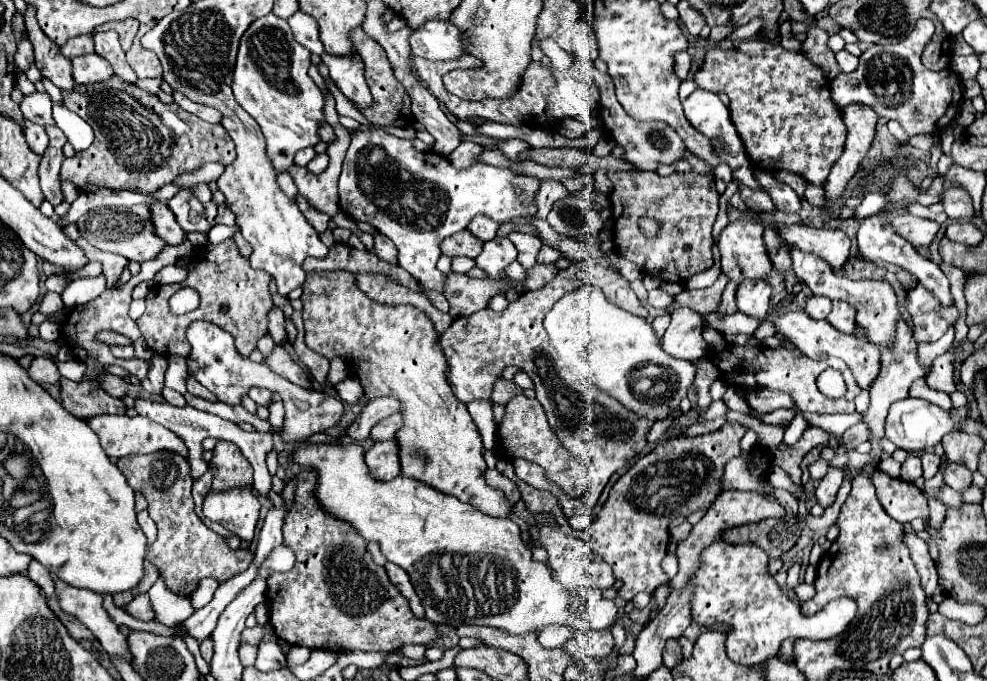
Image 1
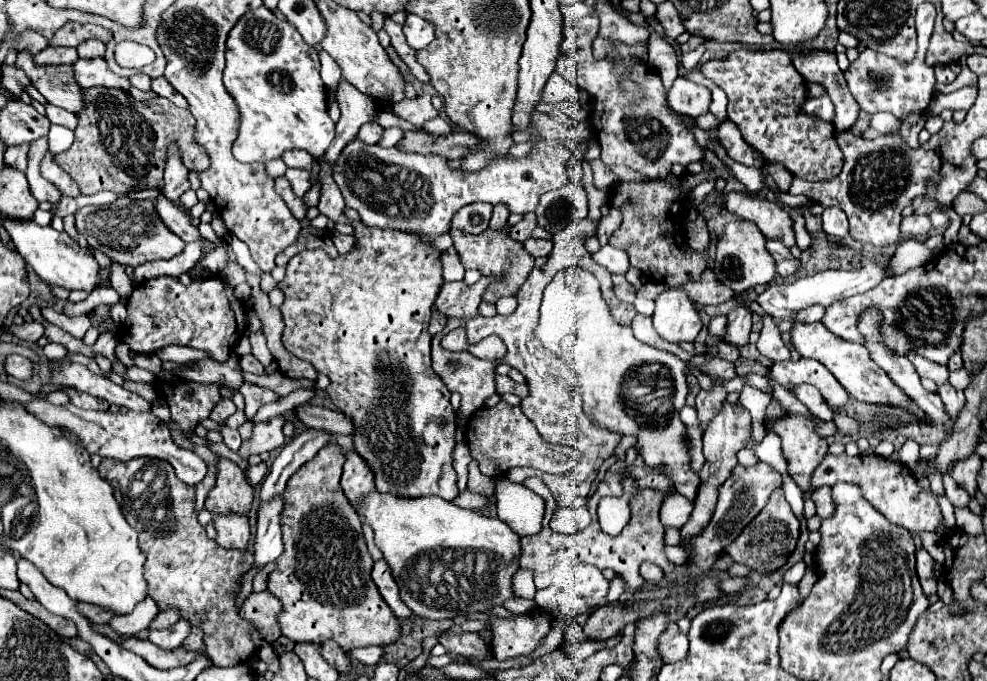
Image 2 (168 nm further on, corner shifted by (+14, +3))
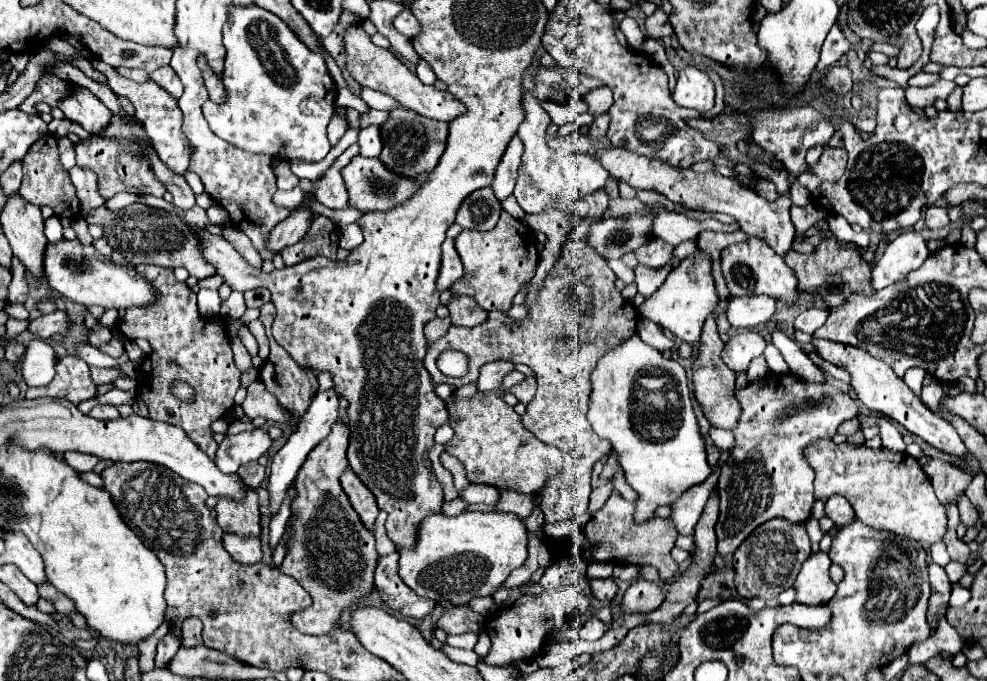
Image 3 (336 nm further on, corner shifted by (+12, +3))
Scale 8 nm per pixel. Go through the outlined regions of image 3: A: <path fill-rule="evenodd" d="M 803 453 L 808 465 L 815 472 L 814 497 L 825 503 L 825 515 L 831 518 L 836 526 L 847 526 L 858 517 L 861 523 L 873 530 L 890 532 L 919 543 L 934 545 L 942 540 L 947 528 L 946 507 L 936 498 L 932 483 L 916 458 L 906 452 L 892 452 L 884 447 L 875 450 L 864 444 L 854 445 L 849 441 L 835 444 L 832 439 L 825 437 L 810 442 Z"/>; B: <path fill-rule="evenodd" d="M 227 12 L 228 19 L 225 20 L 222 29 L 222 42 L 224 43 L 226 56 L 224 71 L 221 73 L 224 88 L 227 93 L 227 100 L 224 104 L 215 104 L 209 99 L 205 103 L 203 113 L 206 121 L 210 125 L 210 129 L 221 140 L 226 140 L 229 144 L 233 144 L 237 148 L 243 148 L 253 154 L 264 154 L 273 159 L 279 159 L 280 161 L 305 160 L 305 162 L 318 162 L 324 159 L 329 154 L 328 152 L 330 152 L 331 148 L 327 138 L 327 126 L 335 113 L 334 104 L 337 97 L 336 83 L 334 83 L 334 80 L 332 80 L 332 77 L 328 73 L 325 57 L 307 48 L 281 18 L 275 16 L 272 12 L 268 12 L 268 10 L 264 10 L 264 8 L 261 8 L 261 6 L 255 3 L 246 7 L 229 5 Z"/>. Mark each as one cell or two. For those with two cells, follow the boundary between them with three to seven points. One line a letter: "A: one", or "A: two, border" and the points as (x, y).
A: two, border (824, 502), (832, 495), (839, 494), (854, 510), (856, 517)
B: one

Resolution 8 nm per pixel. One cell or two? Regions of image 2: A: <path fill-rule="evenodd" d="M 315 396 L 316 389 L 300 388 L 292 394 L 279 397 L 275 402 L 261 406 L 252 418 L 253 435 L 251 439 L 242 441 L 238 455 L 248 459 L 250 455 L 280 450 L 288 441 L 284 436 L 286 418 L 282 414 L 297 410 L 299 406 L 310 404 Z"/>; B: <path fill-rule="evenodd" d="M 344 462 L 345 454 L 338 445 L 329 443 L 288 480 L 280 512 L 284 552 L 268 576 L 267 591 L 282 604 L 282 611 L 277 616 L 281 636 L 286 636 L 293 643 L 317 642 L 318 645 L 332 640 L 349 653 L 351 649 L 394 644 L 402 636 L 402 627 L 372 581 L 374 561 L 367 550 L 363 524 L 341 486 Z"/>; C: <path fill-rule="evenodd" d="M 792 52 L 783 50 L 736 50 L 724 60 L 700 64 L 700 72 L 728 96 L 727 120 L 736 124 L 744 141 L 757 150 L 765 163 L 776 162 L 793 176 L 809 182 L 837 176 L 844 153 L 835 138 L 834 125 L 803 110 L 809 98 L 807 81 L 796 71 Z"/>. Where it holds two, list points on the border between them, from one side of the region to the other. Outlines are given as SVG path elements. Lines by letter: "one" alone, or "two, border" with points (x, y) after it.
A: two, border (281, 415), (273, 415), (254, 425)
B: one
C: one

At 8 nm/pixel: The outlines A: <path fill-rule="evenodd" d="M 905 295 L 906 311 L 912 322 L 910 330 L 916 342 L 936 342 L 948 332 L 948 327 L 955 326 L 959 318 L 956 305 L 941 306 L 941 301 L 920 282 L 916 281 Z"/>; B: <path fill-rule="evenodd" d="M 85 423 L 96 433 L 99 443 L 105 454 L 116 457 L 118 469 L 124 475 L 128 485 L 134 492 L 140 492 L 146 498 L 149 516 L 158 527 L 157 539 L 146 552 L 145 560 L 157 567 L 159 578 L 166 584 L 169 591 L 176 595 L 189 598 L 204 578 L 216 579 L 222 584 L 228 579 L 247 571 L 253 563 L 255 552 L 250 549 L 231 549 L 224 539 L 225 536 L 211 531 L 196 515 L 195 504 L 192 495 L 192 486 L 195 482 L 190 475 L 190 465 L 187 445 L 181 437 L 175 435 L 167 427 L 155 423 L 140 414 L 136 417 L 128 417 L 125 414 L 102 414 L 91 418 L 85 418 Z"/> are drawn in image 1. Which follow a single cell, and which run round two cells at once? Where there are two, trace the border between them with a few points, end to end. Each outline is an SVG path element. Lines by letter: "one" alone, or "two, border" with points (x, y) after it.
A: one
B: two, border (186, 458), (172, 450), (156, 450), (145, 454), (127, 454), (119, 460)

